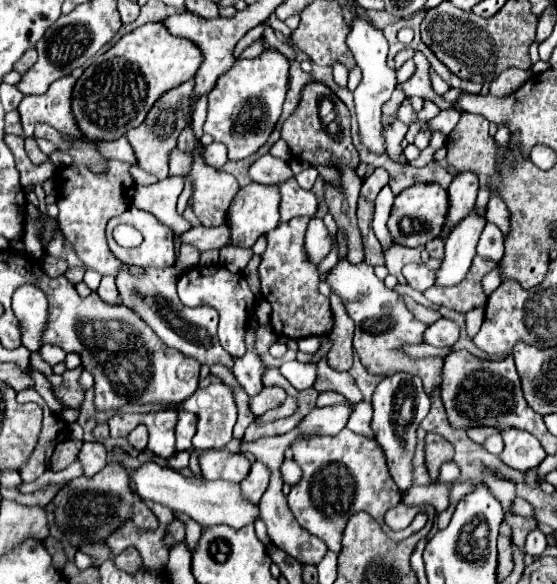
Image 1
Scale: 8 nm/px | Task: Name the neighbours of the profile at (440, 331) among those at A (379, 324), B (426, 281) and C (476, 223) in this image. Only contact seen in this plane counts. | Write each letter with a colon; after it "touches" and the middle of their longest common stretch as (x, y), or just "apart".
A: touches (423, 333)
B: apart
C: apart

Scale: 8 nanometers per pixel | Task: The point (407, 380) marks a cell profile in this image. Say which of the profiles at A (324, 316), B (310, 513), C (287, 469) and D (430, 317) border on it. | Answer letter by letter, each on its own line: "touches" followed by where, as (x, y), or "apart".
A: apart
B: touches (386, 465)
C: apart
D: apart

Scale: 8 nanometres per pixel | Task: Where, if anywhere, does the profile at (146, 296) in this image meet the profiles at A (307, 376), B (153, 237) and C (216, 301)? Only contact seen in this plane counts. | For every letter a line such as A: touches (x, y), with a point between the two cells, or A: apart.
A: apart
B: touches (158, 267)
C: touches (221, 344)

